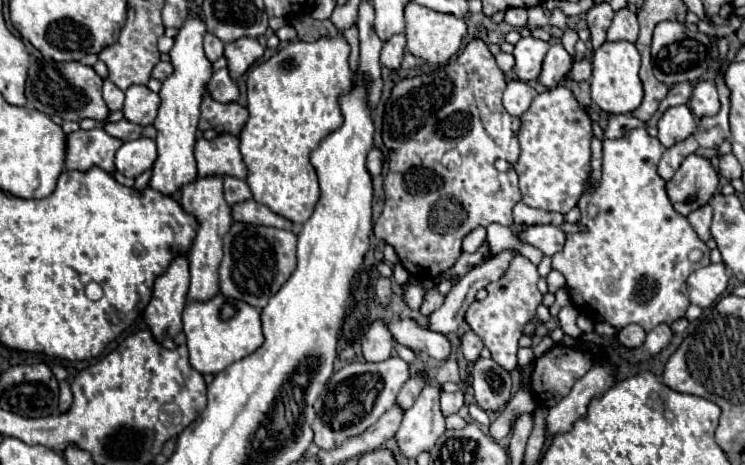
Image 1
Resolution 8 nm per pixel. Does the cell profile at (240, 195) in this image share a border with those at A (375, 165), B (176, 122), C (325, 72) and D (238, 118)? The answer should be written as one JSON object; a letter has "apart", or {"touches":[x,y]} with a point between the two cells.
{"A":"apart","B":"apart","C":{"touches":[249,187]},"D":"apart"}

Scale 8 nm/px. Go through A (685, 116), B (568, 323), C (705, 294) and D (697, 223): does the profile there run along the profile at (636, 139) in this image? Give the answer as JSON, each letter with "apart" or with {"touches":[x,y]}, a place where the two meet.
{"A":{"touches":[660,142]},"B":{"touches":[575,308]},"C":{"touches":[688,277]},"D":{"touches":[693,230]}}

